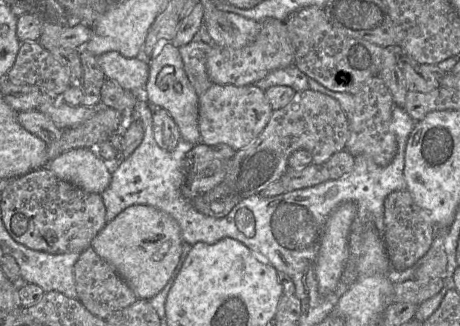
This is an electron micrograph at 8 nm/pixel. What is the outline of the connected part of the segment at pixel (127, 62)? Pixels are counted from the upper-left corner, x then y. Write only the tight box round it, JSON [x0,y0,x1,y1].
[97,51,149,92]

